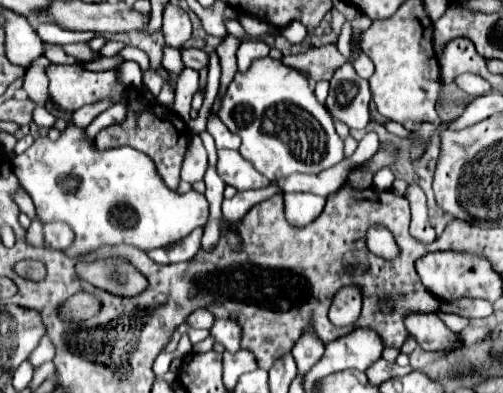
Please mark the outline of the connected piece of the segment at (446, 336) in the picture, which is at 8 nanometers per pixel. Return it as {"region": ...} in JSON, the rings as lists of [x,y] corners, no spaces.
{"region":[[[410,316],[410,320],[406,320],[406,328],[420,348],[428,352],[450,352],[460,348],[456,344],[458,334],[448,330],[438,316]]]}

